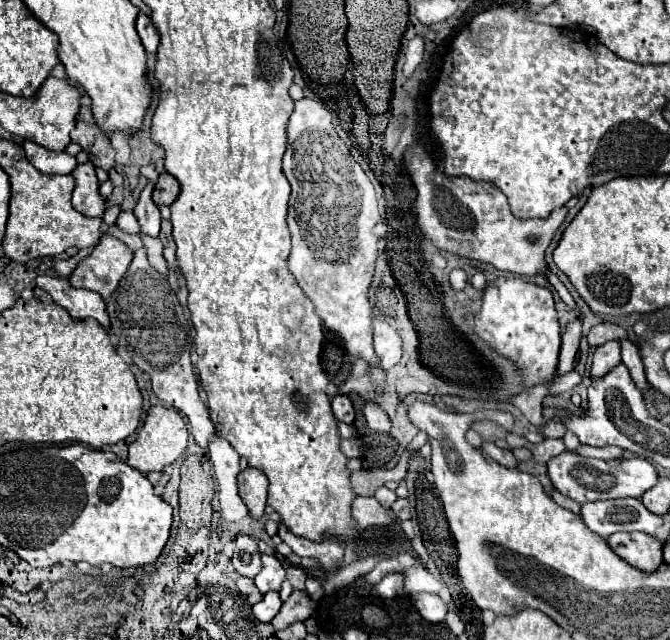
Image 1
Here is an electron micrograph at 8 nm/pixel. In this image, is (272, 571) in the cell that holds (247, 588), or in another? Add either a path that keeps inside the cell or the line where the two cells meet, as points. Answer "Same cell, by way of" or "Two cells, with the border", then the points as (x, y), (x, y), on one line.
Two cells, with the border (254, 580), (255, 585), (257, 585), (257, 587), (259, 588), (259, 591), (261, 591), (261, 593), (264, 594)

